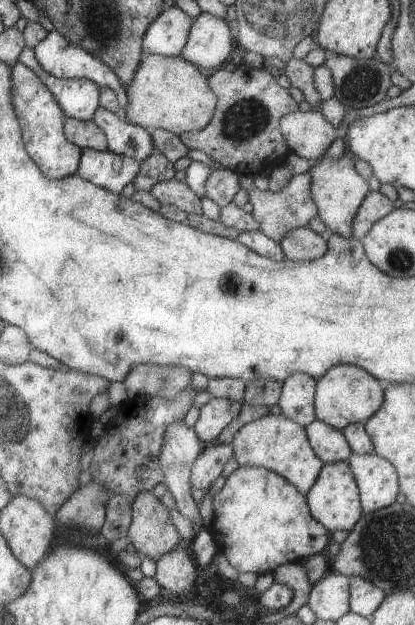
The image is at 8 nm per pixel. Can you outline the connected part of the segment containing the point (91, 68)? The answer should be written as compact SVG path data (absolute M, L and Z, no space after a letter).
M56 30L47 32L46 37L40 40L32 49L36 56L36 61L46 73L57 78L85 79L92 81L98 87L106 87L112 89L117 97L120 109L124 112L128 105L128 98L125 87L121 84L118 76L107 66L104 65L92 52L81 48L73 43L66 43L63 35Z

